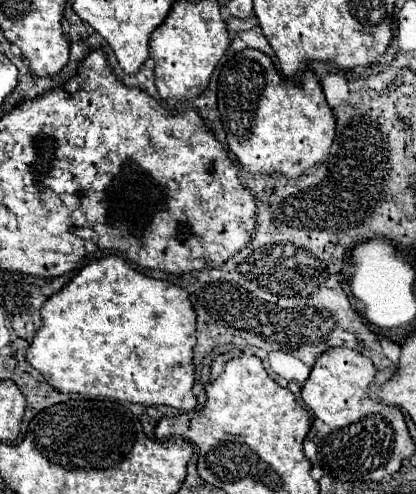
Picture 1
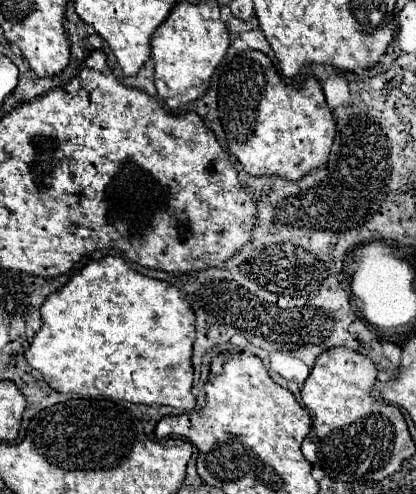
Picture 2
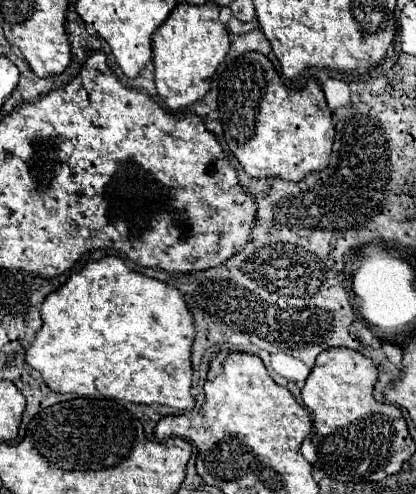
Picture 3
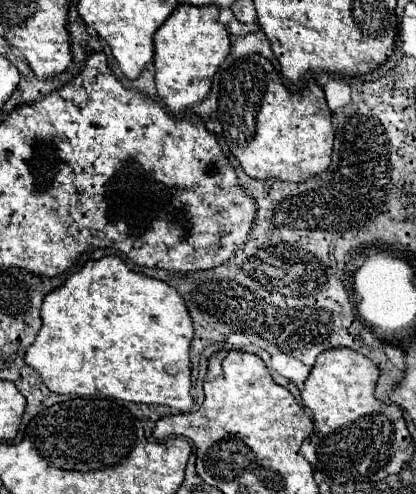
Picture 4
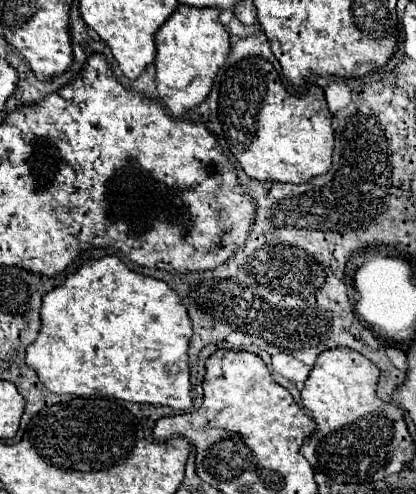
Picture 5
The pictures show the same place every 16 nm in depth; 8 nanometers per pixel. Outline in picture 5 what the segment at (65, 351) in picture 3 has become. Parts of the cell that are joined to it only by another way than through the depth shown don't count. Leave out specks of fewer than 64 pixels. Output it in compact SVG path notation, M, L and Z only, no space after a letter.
M116 256L88 260L78 272L70 274L62 286L44 296L40 318L42 328L38 338L26 350L26 364L38 372L42 384L50 392L162 404L182 412L192 408L188 362L192 322L184 304L180 304L176 290L166 282L128 270L128 266Z

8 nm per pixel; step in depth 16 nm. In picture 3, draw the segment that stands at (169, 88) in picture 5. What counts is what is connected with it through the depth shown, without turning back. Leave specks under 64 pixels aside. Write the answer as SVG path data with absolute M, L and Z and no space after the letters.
M178 2L176 8L170 12L170 16L164 20L164 24L152 36L154 38L152 40L152 60L156 66L156 90L158 90L158 96L166 102L166 106L174 112L180 112L182 108L204 98L204 94L210 88L212 74L216 72L218 64L228 54L230 36L218 16L220 16L220 8L216 8L216 4L206 4L204 8L192 8L192 4Z

